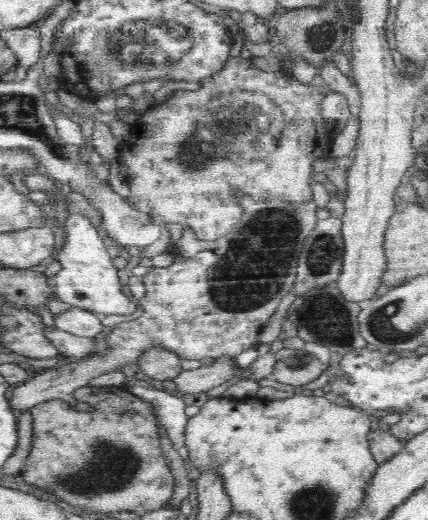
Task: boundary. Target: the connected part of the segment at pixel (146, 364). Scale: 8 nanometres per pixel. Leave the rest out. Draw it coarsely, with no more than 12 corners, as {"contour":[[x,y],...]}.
{"contour":[[161,347],[138,358],[154,381],[171,381],[182,371],[179,355]]}

